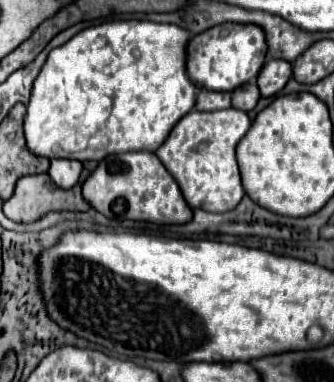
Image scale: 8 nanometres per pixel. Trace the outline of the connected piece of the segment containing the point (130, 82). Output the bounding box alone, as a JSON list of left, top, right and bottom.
[24,20,196,160]

